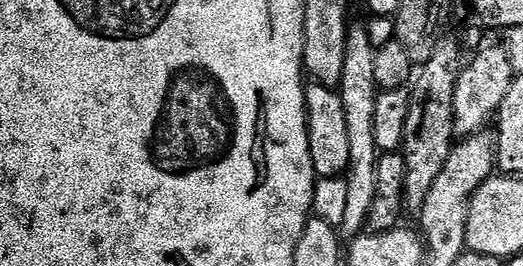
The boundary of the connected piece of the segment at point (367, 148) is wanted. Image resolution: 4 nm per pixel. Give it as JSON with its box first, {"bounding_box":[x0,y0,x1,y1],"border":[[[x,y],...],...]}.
{"bounding_box":[338,22,380,237],"border":[[[353,22],[348,28],[348,36],[346,37],[346,65],[342,65],[342,77],[338,84],[338,90],[342,97],[342,109],[346,109],[346,134],[350,137],[350,167],[346,172],[346,180],[348,183],[346,213],[343,214],[339,230],[348,237],[355,237],[365,230],[368,222],[368,214],[370,213],[370,205],[374,205],[374,193],[378,189],[378,173],[376,172],[376,164],[380,162],[380,152],[376,148],[374,141],[374,105],[378,88],[376,78],[374,77],[374,57],[376,56],[376,47],[370,45],[370,33],[367,26],[363,22]]]}

